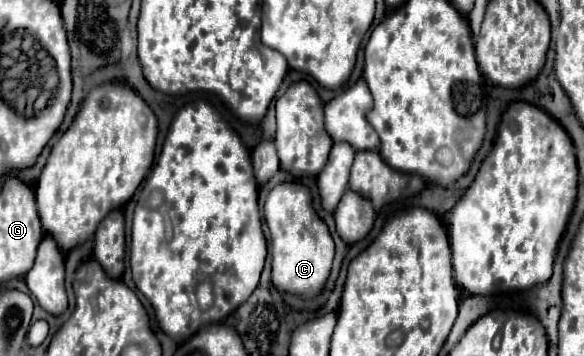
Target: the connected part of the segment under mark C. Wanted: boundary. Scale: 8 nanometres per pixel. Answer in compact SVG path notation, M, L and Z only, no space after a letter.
M299 183L277 185L263 207L265 221L271 233L271 281L277 291L285 291L297 297L317 297L331 273L335 245L327 225L311 207L311 193Z

